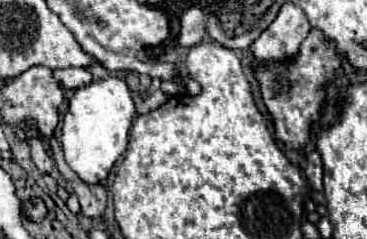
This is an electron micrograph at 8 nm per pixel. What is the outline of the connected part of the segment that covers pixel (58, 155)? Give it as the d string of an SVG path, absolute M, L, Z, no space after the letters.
M52 136L50 139L50 145L53 155L55 155L55 163L59 165L59 171L61 175L71 181L77 197L79 197L79 203L81 203L81 211L85 217L91 217L91 219L99 219L107 207L107 191L103 185L87 185L83 183L69 167L67 163L63 161L63 153L61 153L61 145L57 139Z

